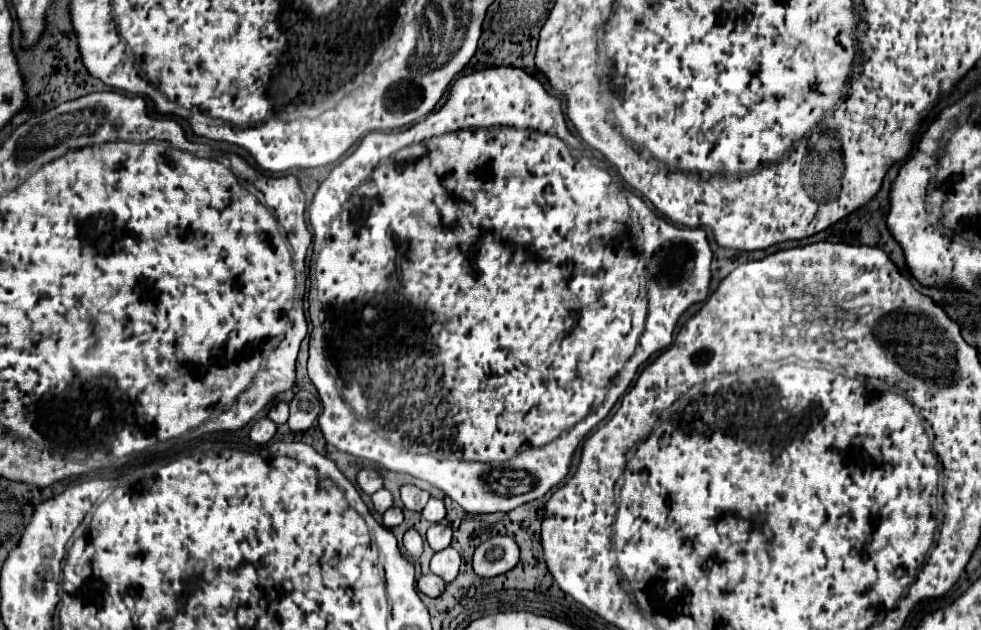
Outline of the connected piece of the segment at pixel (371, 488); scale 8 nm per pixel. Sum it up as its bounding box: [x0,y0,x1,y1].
[357,468,383,494]

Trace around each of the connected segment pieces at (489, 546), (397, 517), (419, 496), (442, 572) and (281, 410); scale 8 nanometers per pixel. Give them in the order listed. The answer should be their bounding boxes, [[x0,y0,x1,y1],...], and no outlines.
[[473,536,519,578],[383,506,403,528],[401,484,429,512],[431,548,461,582],[269,404,289,426]]

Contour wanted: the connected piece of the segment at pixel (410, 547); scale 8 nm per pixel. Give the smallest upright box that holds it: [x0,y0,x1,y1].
[403,528,423,560]

